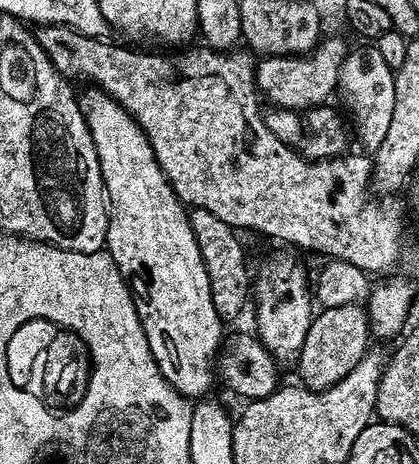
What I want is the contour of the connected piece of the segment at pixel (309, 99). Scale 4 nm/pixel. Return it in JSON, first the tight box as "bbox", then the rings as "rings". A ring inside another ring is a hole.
{"bbox":[255,37,349,112],"rings":[[[324,37],[319,45],[310,54],[272,54],[258,59],[255,67],[255,85],[262,97],[267,98],[272,107],[280,110],[293,110],[296,112],[307,112],[312,107],[324,105],[330,94],[336,93],[339,84],[339,73],[341,64],[347,56],[349,43],[343,38]]]}

